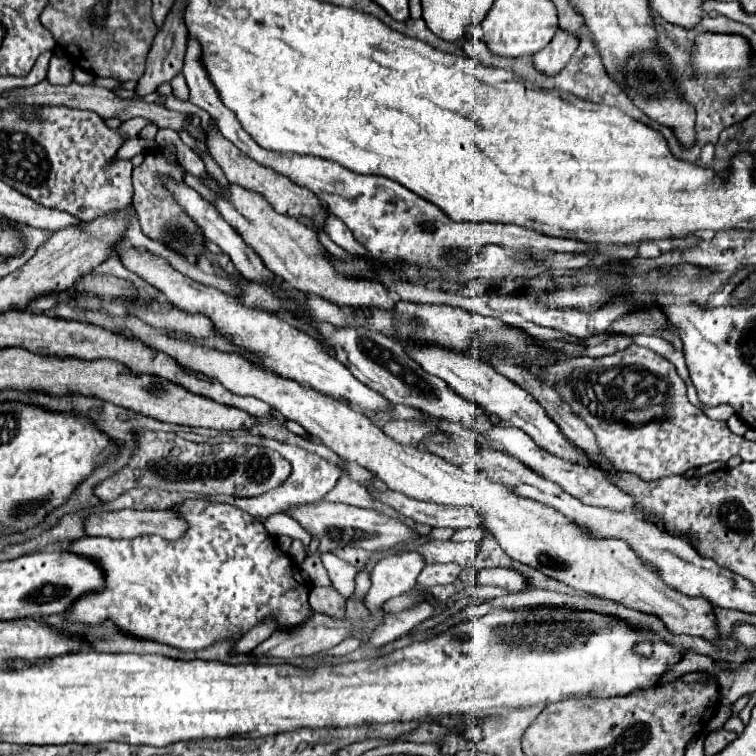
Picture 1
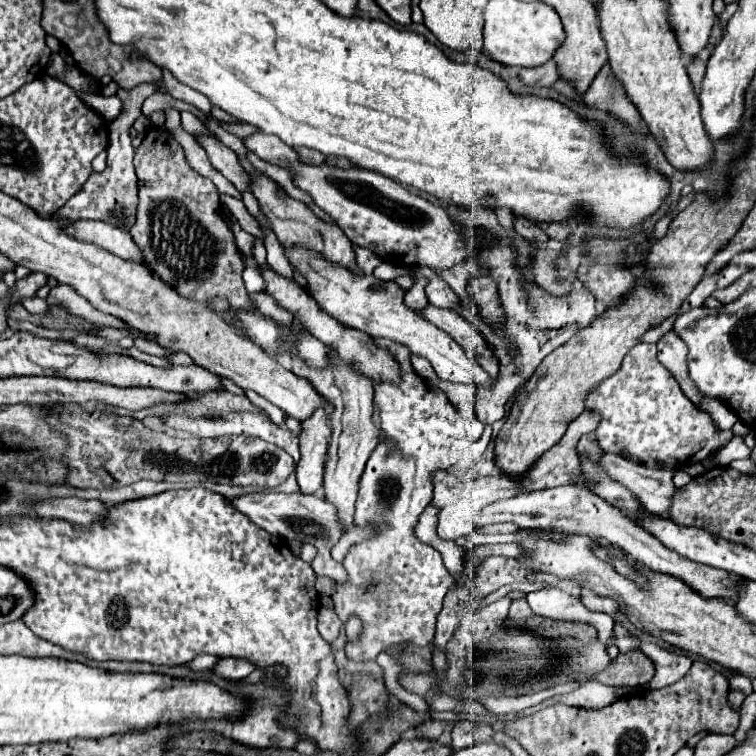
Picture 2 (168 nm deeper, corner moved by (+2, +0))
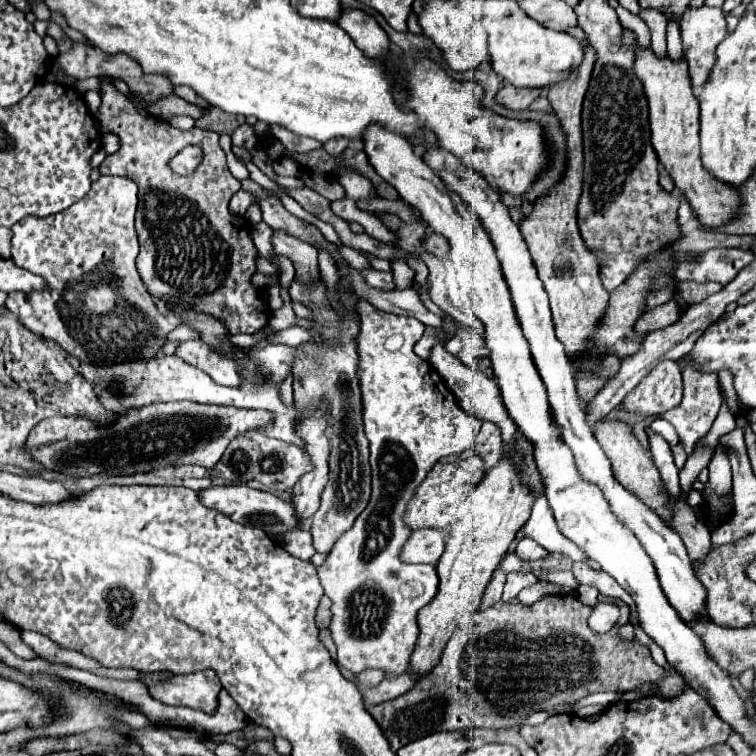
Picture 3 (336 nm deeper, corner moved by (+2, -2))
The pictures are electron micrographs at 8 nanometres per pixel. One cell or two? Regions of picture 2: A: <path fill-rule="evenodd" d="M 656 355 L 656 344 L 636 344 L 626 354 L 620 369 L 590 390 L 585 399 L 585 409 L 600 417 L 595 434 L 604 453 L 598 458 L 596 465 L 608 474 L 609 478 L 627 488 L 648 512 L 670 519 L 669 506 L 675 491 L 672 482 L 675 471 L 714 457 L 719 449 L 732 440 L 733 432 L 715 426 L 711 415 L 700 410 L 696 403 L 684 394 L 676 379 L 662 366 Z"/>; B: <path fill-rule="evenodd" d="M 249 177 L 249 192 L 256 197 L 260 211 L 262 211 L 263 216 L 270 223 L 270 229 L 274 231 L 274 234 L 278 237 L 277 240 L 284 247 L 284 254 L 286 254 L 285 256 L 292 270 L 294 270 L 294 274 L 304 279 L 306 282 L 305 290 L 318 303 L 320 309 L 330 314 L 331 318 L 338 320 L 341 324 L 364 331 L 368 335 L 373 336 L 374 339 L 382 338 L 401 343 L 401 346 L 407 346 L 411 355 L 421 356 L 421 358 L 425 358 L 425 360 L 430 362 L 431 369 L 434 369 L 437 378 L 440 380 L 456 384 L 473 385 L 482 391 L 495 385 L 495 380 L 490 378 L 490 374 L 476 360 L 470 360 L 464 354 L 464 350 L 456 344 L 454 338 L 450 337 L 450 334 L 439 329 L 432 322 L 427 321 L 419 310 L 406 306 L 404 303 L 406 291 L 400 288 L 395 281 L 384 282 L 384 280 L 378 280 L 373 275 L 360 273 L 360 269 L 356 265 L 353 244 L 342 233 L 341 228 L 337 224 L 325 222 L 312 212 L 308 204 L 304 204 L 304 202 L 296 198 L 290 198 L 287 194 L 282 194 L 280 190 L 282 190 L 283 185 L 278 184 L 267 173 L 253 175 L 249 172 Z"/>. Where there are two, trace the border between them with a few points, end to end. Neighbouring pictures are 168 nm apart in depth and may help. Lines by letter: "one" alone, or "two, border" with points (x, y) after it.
A: two, border (604, 452), (622, 455), (631, 461), (653, 469), (666, 468), (675, 470)
B: two, border (284, 247), (294, 244), (310, 247), (320, 251), (333, 261), (359, 273)

